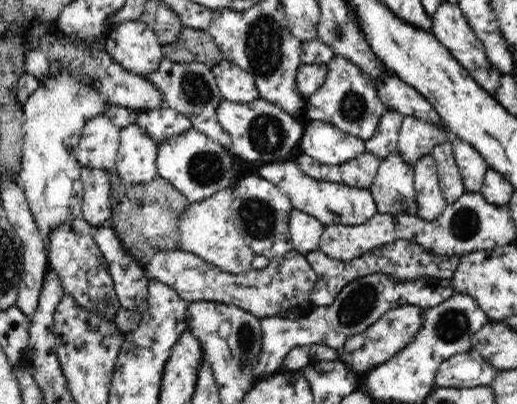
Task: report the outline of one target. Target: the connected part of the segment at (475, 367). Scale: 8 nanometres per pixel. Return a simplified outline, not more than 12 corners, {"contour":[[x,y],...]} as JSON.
{"contour":[[471,349],[446,359],[437,388],[489,386],[498,369]]}

